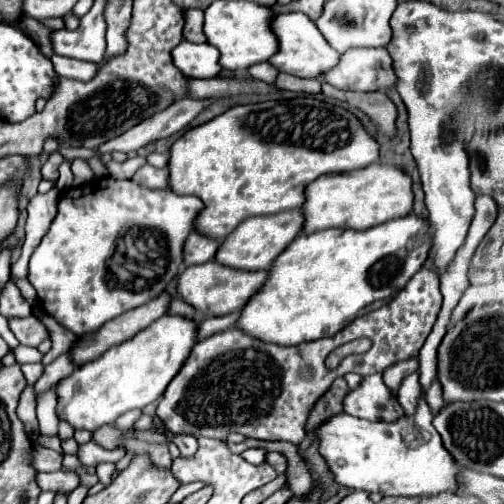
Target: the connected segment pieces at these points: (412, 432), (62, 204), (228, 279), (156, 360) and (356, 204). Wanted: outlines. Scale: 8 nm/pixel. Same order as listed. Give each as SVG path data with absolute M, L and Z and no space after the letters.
M422 396L416 414L410 418L402 416L396 422L388 424L388 422L368 422L368 420L354 418L346 412L340 412L328 418L326 422L322 422L318 428L306 430L306 436L310 440L318 440L318 452L326 460L328 470L334 474L334 482L342 488L364 490L368 494L380 492L382 496L420 496L420 494L430 496L444 490L456 490L458 488L456 474L460 470L460 466L442 446L442 440L432 426L432 418L434 416Z
M112 176L94 178L82 186L74 186L60 196L58 214L52 220L50 230L30 256L28 282L32 282L32 286L36 288L42 308L50 316L54 316L58 324L62 324L76 336L94 332L104 322L132 308L138 308L164 292L168 282L178 274L178 268L182 264L182 244L192 232L192 220L202 210L202 206L202 200L196 196L178 196L168 188L152 190L132 180L112 180Z
M210 260L198 266L188 266L182 274L178 274L176 292L186 304L194 306L202 316L226 316L238 312L248 300L248 296L254 294L264 280L266 280L266 270L258 270L258 272L232 270Z
M162 316L148 328L140 330L130 340L110 346L102 356L86 362L54 386L56 416L68 422L74 430L98 430L104 424L114 424L128 410L144 408L158 400L166 384L190 354L196 336L196 320L182 316Z
M370 164L368 168L344 172L344 174L326 174L316 178L306 186L304 192L304 226L302 234L314 234L328 228L352 228L352 230L366 230L378 224L384 224L394 218L402 218L412 208L412 180L408 174L394 166L384 164Z

